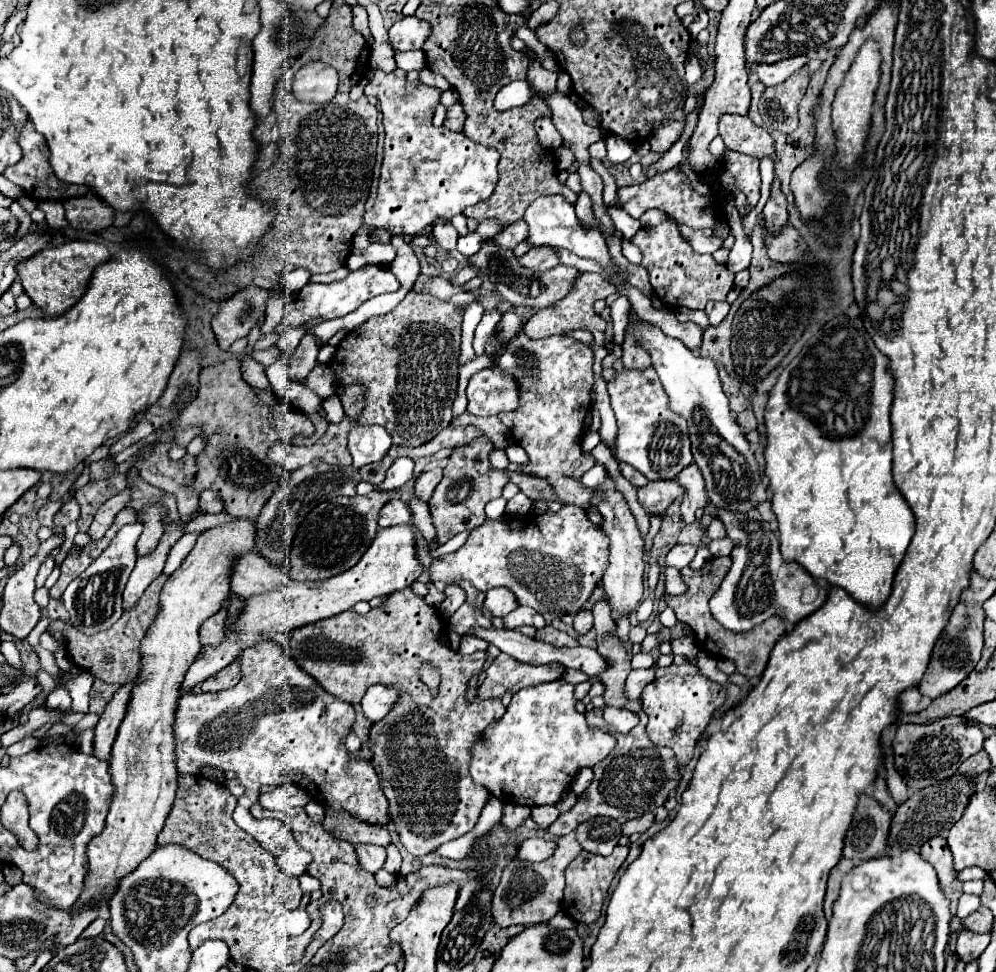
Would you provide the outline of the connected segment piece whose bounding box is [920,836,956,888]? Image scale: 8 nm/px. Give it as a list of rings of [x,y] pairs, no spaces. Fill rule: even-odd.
[[[936,836],[936,838],[928,840],[920,848],[920,856],[934,866],[934,870],[938,872],[938,880],[940,880],[942,888],[950,886],[956,880],[956,870],[954,870],[954,864],[952,864],[952,852],[946,844],[946,838]]]

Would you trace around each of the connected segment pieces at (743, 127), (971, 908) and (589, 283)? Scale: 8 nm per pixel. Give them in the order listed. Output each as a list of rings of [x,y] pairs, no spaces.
[[[722,114],[718,122],[718,132],[726,148],[730,150],[752,154],[756,158],[774,154],[772,136],[764,128],[756,126],[748,116]]]
[[[962,894],[958,900],[958,918],[966,918],[972,912],[976,912],[980,908],[980,896],[972,896],[972,894]]]
[[[584,272],[576,278],[576,286],[570,288],[570,292],[556,302],[554,306],[540,310],[534,318],[530,318],[526,322],[526,336],[528,338],[546,338],[546,336],[554,336],[554,334],[562,334],[566,330],[578,330],[578,328],[598,328],[604,330],[606,328],[606,320],[594,314],[594,302],[600,298],[606,298],[608,294],[614,294],[616,288],[608,282],[604,282],[604,278],[600,274],[592,274],[592,272]]]

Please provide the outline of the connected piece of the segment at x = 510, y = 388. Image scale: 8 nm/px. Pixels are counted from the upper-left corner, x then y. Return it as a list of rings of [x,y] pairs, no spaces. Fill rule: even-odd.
[[[486,368],[474,374],[466,388],[468,412],[476,416],[492,416],[518,406],[516,384],[498,368]]]

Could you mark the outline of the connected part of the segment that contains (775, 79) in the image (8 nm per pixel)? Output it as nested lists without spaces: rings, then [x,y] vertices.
[[[796,56],[790,60],[780,60],[776,64],[752,66],[752,74],[766,86],[776,86],[784,82],[788,76],[792,76],[794,72],[798,72],[804,64],[808,64],[808,56]]]

